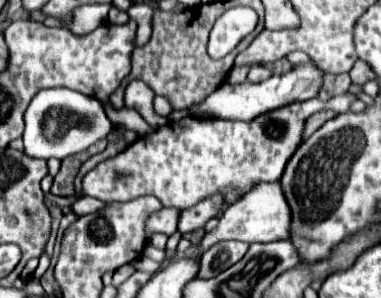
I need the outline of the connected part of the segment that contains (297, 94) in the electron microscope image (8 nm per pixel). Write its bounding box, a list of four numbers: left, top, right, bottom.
[189,61,324,121]

